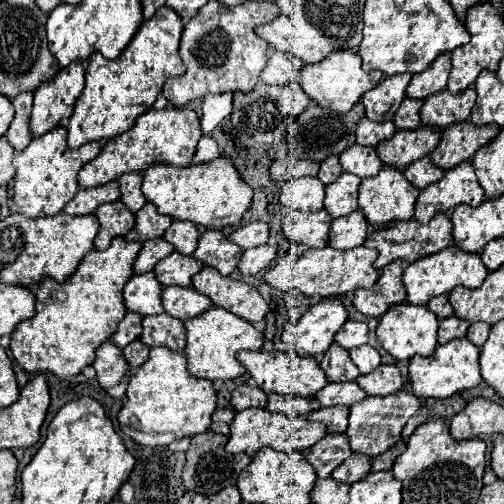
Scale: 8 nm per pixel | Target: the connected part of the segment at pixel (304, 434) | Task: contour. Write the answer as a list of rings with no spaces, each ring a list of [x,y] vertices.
[[[247,408],[247,410],[237,412],[233,418],[227,452],[231,452],[231,454],[245,452],[249,456],[255,456],[255,452],[263,446],[271,446],[271,448],[283,450],[283,452],[303,452],[303,450],[311,448],[315,442],[319,442],[325,434],[327,434],[325,424],[311,422],[303,416],[291,418],[281,412],[269,412],[267,408]]]

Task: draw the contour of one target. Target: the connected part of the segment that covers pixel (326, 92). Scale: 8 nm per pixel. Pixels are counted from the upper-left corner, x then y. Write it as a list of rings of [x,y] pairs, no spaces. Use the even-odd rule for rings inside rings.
[[[341,50],[341,52],[331,52],[325,60],[317,64],[307,64],[301,70],[301,88],[303,92],[315,100],[323,108],[331,108],[335,112],[349,112],[353,104],[371,88],[379,84],[383,78],[383,72],[365,72],[361,68],[361,56],[353,50]]]

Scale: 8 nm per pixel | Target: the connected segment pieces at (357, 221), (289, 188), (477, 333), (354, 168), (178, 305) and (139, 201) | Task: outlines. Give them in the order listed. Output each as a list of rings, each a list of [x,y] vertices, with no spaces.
[[[355,210],[349,216],[333,220],[329,246],[337,250],[351,250],[361,246],[367,234],[369,234],[369,222],[365,220],[365,216],[361,216],[361,210]]]
[[[301,176],[285,182],[281,190],[281,204],[291,210],[321,210],[325,200],[325,186],[317,176]]]
[[[473,322],[471,326],[469,326],[469,330],[467,330],[467,338],[475,344],[475,346],[483,346],[485,344],[485,340],[487,340],[487,336],[489,336],[489,330],[491,330],[491,326],[489,324],[481,324],[481,322]]]
[[[353,144],[353,148],[347,148],[341,154],[341,166],[345,172],[351,172],[359,178],[375,176],[383,168],[381,158],[377,156],[375,148],[359,146],[359,144]]]
[[[169,286],[163,290],[163,304],[165,304],[167,314],[185,322],[209,310],[213,302],[207,296],[201,296],[201,292],[197,292],[195,288]]]
[[[129,172],[119,178],[121,186],[121,202],[131,210],[137,212],[145,206],[145,196],[141,192],[141,172]]]

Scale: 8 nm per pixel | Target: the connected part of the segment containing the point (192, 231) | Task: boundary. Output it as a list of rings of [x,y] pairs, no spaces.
[[[173,220],[173,224],[169,226],[169,230],[163,236],[165,240],[169,240],[177,252],[181,254],[193,254],[197,248],[197,238],[199,238],[199,230],[195,224],[183,222],[183,220]]]

